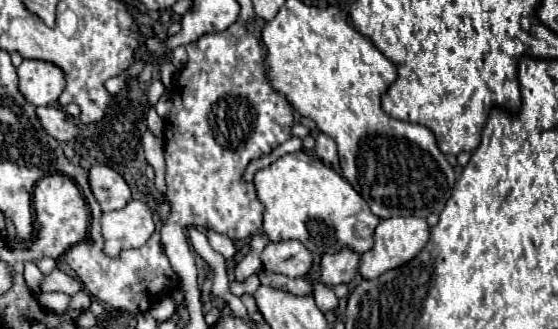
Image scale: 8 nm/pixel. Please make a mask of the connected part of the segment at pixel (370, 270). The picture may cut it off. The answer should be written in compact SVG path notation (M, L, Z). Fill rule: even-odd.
M390 217L390 219L380 219L376 233L374 233L374 247L362 255L360 263L360 275L364 279L376 279L388 269L396 269L404 263L408 263L416 253L426 245L430 237L430 227L426 219L422 217Z

